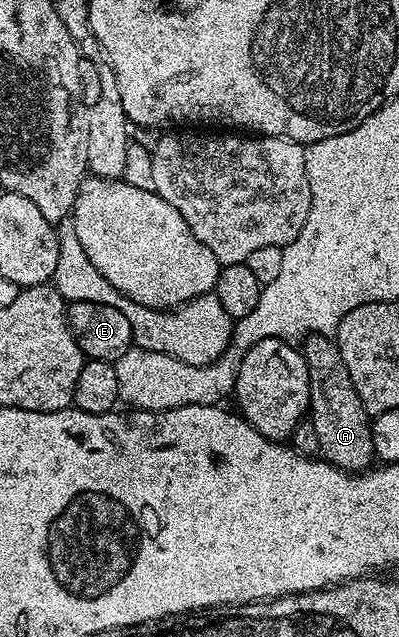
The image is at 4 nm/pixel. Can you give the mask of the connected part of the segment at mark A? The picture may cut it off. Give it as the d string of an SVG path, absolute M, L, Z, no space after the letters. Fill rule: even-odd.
M309 335L302 340L301 350L309 369L309 422L317 429L319 455L342 471L368 470L371 459L376 458L371 440L372 420L361 405L361 397L357 397L357 389L353 389L349 369L345 369L345 361L341 361L341 349L330 335Z

